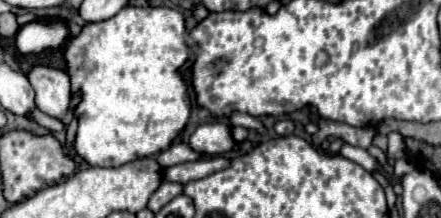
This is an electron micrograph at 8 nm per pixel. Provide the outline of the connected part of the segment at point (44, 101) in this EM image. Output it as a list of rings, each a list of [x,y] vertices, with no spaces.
[[[33,66],[27,74],[33,90],[35,104],[41,112],[63,118],[71,102],[71,80],[65,70],[55,70],[47,66]]]

